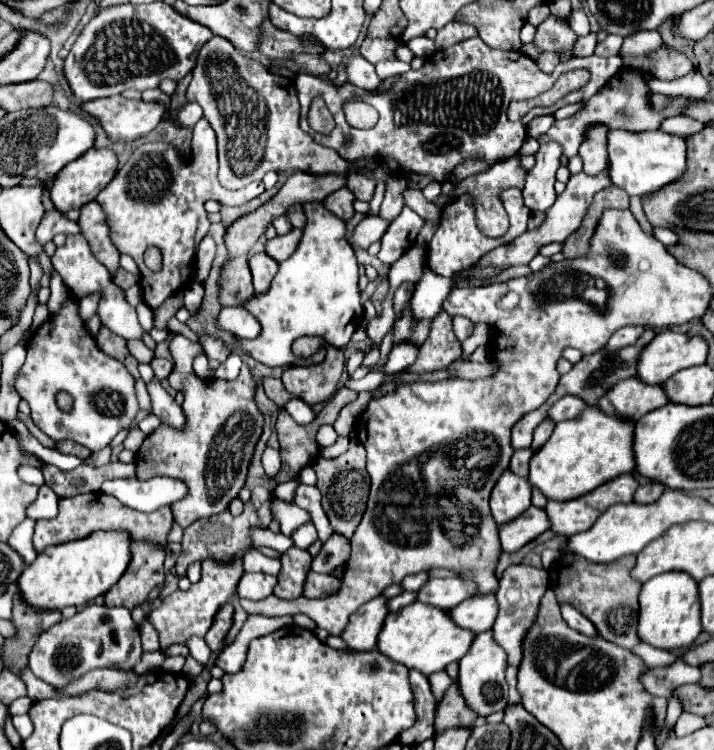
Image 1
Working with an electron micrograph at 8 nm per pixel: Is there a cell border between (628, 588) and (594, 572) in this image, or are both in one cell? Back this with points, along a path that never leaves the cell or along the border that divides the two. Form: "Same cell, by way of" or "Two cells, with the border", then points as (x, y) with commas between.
Same cell, by way of (611, 578)

